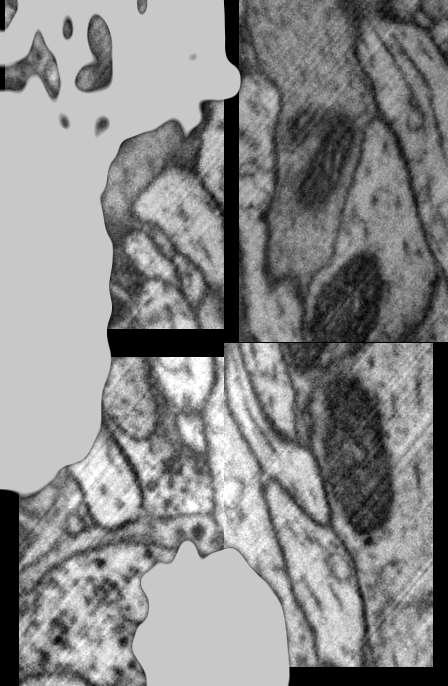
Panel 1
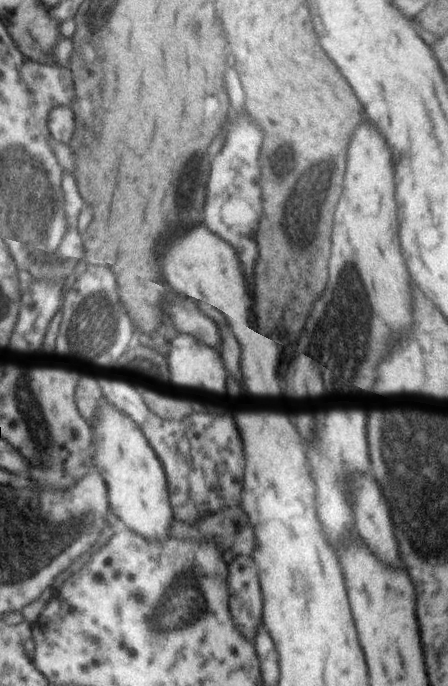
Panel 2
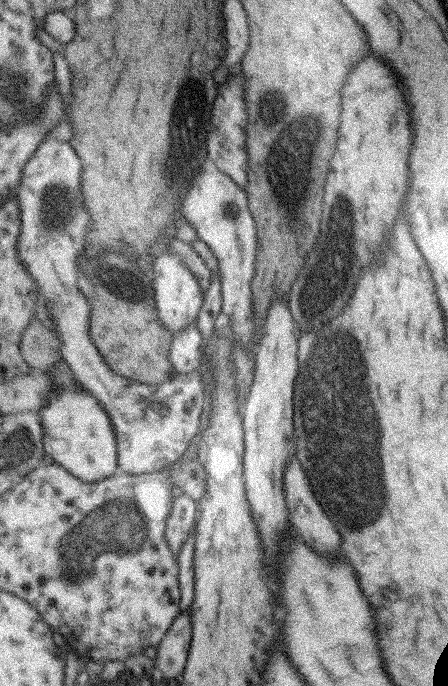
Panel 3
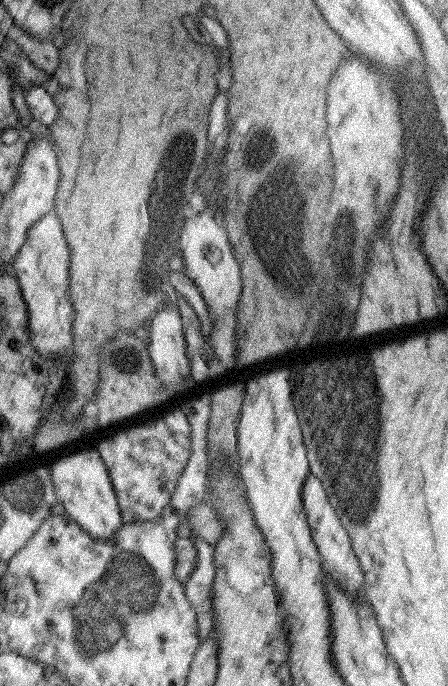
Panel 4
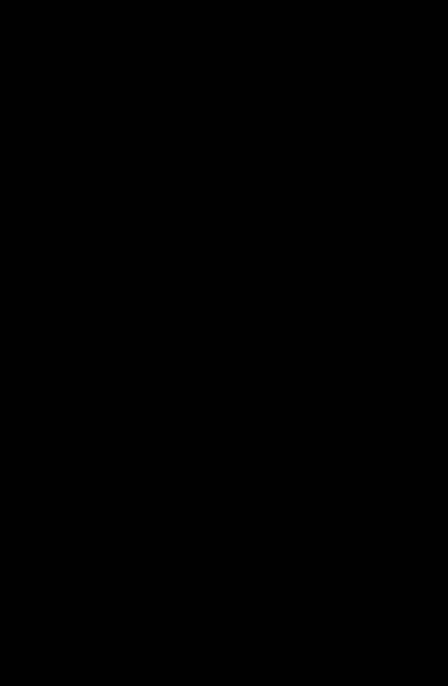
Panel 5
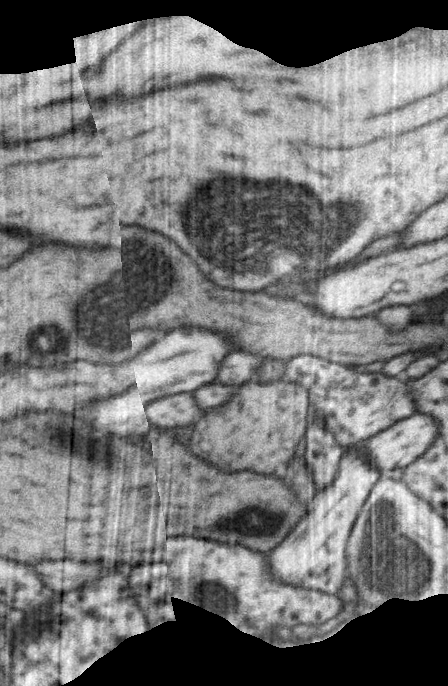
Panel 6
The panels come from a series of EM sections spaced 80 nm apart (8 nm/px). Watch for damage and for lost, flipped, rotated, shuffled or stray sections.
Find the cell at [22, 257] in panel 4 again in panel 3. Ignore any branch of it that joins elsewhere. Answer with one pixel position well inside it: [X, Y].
[160, 422]

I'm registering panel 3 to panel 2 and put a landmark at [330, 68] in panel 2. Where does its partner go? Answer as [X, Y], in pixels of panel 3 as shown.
[342, 17]

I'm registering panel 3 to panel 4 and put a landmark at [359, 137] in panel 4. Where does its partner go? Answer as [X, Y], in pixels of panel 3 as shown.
[370, 115]

